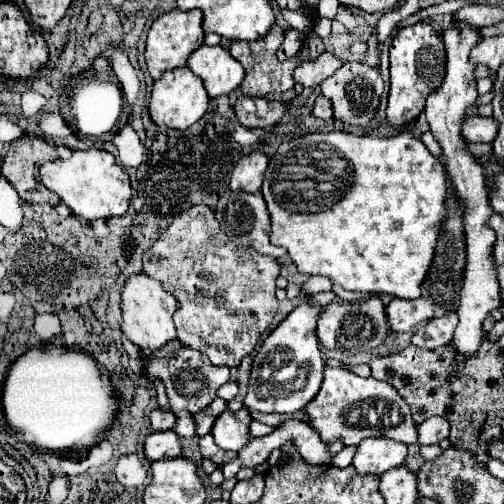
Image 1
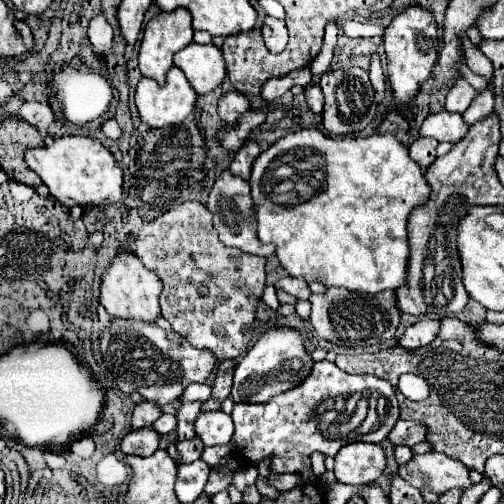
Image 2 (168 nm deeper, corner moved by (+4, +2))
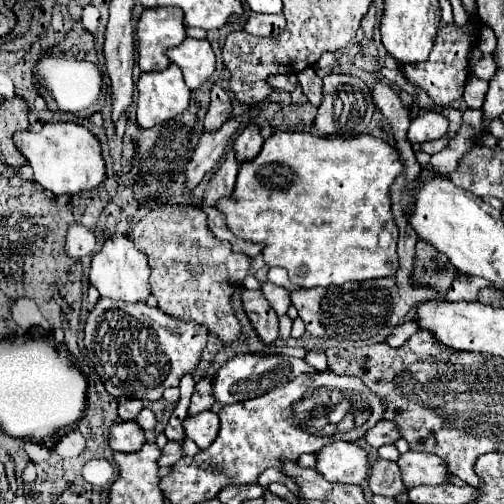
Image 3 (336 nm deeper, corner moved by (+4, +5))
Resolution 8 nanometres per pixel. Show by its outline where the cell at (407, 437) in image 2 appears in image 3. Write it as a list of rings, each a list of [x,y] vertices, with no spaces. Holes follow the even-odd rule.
[[[383,419],[383,421],[379,421],[379,423],[365,435],[365,441],[367,441],[371,447],[379,449],[381,445],[395,443],[399,437],[401,437],[401,435],[397,433],[397,425],[393,425],[393,423],[389,423],[389,421]]]

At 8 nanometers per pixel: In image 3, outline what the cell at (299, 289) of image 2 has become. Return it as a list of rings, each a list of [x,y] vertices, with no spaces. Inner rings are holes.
[[[267,281],[267,283],[261,287],[261,291],[263,291],[263,295],[267,297],[267,301],[271,303],[271,307],[273,307],[273,311],[275,311],[277,315],[285,315],[285,313],[287,313],[289,305],[291,305],[291,293],[289,293],[289,289]]]

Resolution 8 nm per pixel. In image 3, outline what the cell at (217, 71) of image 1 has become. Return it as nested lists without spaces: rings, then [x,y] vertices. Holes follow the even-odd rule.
[[[187,37],[181,45],[169,49],[169,51],[167,51],[167,57],[169,57],[175,65],[181,67],[183,77],[185,77],[185,83],[187,83],[189,89],[199,89],[199,87],[201,87],[201,85],[215,73],[215,53],[213,53],[211,43],[209,43],[207,39],[199,41],[199,39],[191,39],[191,37]]]

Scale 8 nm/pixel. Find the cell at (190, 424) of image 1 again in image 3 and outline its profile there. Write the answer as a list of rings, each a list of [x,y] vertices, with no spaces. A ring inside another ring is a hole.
[[[147,407],[137,415],[137,419],[135,419],[135,421],[137,421],[145,431],[147,431],[147,429],[155,429],[155,425],[157,425],[155,413],[153,413],[151,409],[147,409]]]

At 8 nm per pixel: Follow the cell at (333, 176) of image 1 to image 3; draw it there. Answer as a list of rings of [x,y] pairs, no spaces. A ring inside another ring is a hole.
[[[277,131],[273,133],[265,143],[261,153],[239,167],[237,175],[237,187],[231,197],[225,197],[219,201],[219,209],[227,217],[227,225],[233,235],[245,241],[263,243],[263,259],[269,267],[285,267],[289,271],[291,283],[299,287],[329,287],[329,285],[343,285],[347,281],[369,281],[379,277],[395,277],[397,273],[397,237],[399,229],[391,213],[391,199],[389,199],[389,187],[391,183],[401,175],[401,159],[395,147],[385,143],[379,137],[373,135],[357,135],[357,137],[319,137],[313,133],[297,133],[297,131]]]

